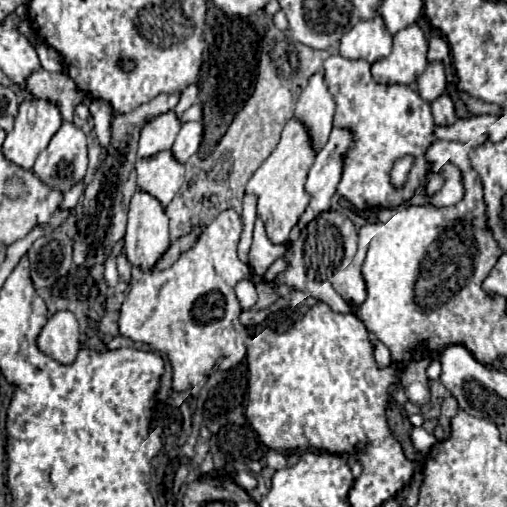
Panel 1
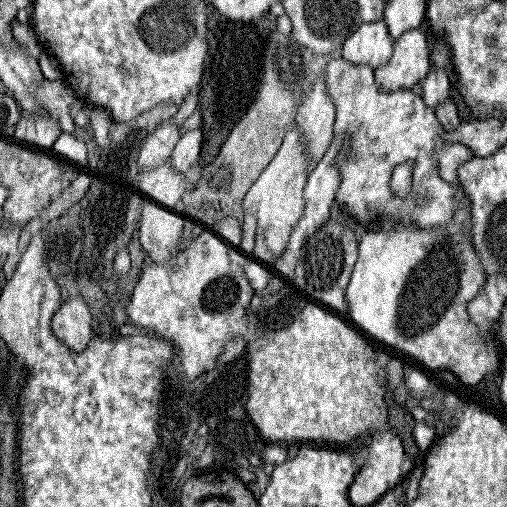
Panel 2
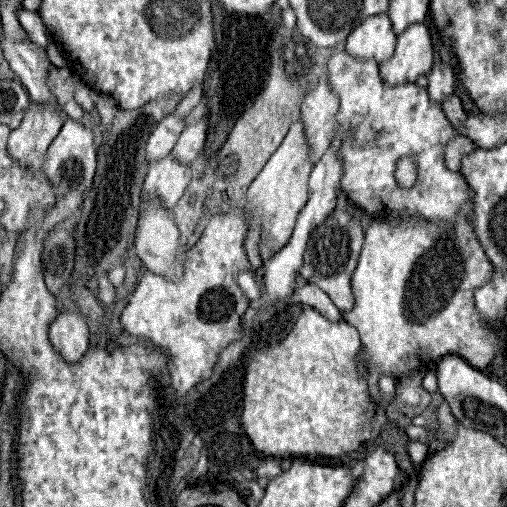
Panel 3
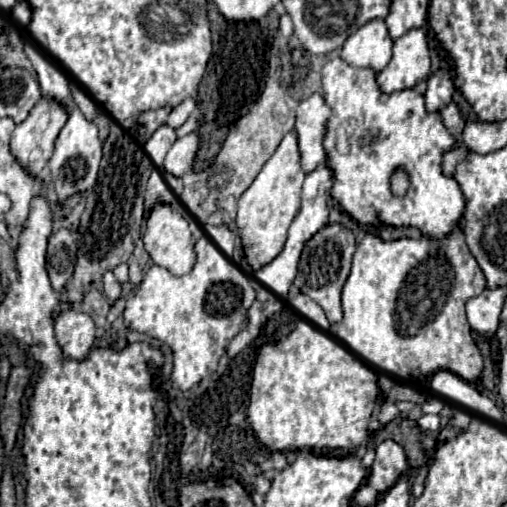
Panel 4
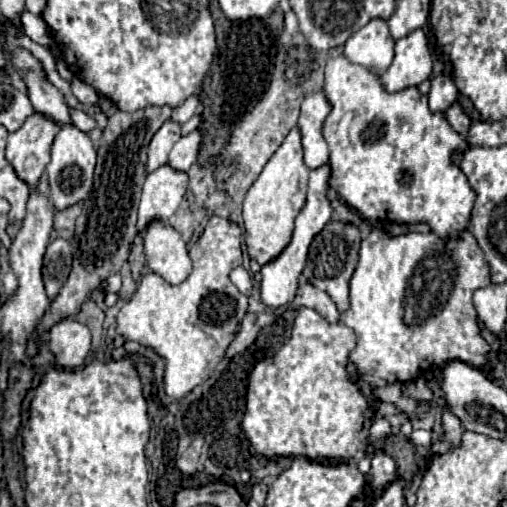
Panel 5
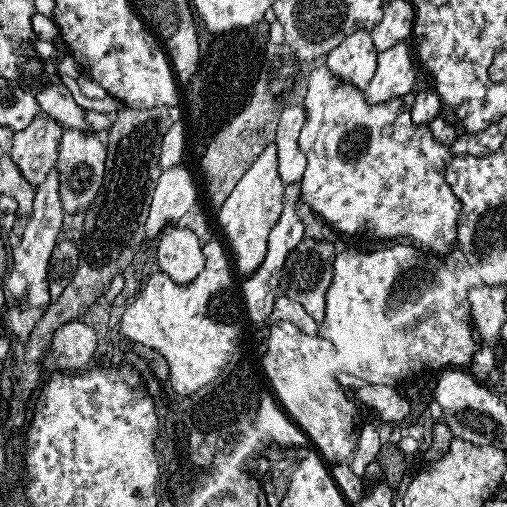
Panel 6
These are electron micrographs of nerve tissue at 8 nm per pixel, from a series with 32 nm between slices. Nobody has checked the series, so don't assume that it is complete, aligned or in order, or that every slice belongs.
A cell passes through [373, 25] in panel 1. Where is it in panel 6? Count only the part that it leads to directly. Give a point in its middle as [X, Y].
[355, 59]

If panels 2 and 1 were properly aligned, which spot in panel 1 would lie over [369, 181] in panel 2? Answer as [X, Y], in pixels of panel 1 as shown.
[368, 177]

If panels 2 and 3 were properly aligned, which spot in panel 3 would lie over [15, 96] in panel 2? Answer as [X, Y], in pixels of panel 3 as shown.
[22, 81]

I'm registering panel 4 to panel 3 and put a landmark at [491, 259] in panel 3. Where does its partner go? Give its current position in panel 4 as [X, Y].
[484, 268]

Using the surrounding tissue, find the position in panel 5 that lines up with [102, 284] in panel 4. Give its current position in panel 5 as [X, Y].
[97, 290]

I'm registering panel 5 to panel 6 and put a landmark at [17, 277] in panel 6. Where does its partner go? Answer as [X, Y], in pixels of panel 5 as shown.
[12, 278]

